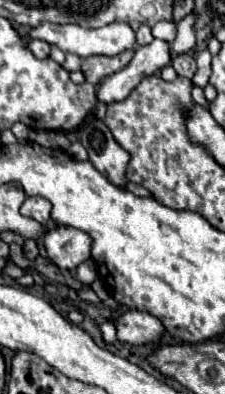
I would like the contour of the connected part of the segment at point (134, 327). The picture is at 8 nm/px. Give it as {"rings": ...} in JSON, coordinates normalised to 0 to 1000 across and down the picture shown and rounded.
{"rings":[[[564,787],[538,797],[538,807],[511,817],[520,827],[520,858],[564,873],[680,873],[707,868],[733,832],[707,807],[671,802],[662,792],[618,792],[618,787]]]}

